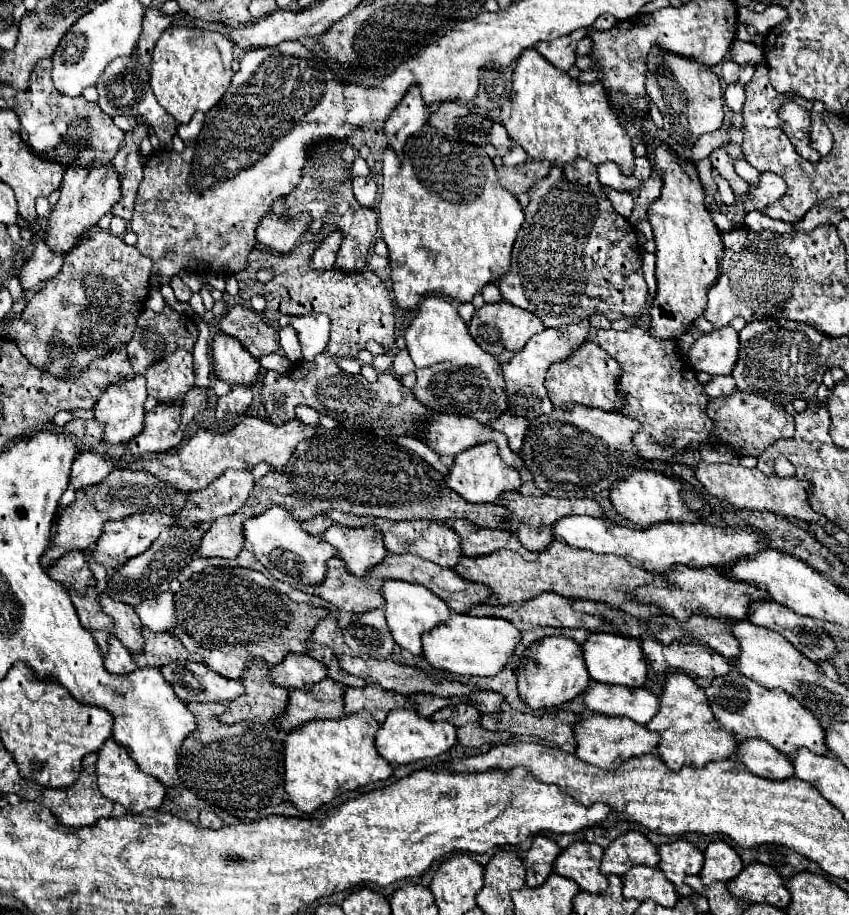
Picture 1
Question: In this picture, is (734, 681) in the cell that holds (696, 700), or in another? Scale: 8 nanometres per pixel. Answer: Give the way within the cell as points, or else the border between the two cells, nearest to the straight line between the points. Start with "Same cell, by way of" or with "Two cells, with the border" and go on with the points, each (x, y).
Two cells, with the border (705, 689), (713, 714), (723, 727), (723, 730), (732, 732), (735, 736), (738, 736), (740, 741)

